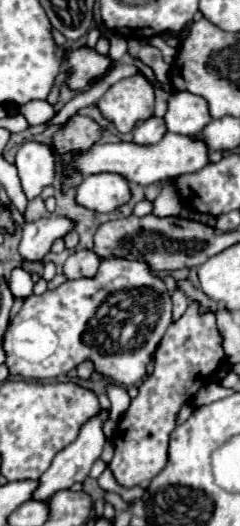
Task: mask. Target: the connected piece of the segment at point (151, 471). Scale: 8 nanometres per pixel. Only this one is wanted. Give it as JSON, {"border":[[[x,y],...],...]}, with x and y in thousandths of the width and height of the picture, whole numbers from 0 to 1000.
{"border":[[[796,570],[771,597],[696,624],[654,662],[638,715],[621,715],[579,734],[571,757],[546,764],[513,798],[496,798],[471,833],[479,867],[454,878],[454,894],[471,897],[496,924],[613,924],[621,913],[638,913],[688,890],[704,825],[738,810],[746,779],[888,722],[929,688],[929,639],[896,616],[896,597],[879,589],[838,593],[829,574]]]}

